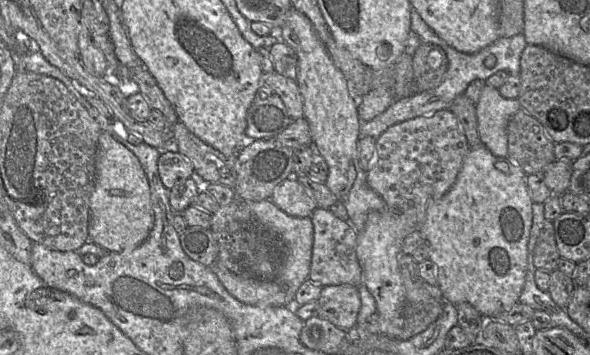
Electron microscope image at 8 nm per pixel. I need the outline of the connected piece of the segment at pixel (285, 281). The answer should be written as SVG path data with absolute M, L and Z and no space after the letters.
M271 199L249 201L249 208L256 221L273 231L284 246L284 260L276 277L269 281L261 281L251 277L242 277L227 270L216 263L214 272L228 290L228 292L243 303L254 306L287 306L294 304L295 295L309 278L312 247L314 239L313 224L310 217L293 217L281 210Z

